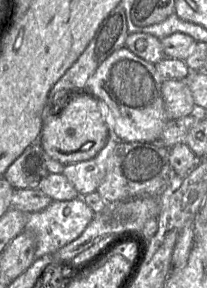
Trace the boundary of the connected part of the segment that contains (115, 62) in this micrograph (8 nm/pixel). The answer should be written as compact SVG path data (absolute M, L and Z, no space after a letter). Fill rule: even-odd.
M127 47L114 51L89 77L86 86L98 96L101 113L109 129L109 138L125 142L161 142L161 135L169 121L162 97L163 78L152 64L134 54Z

